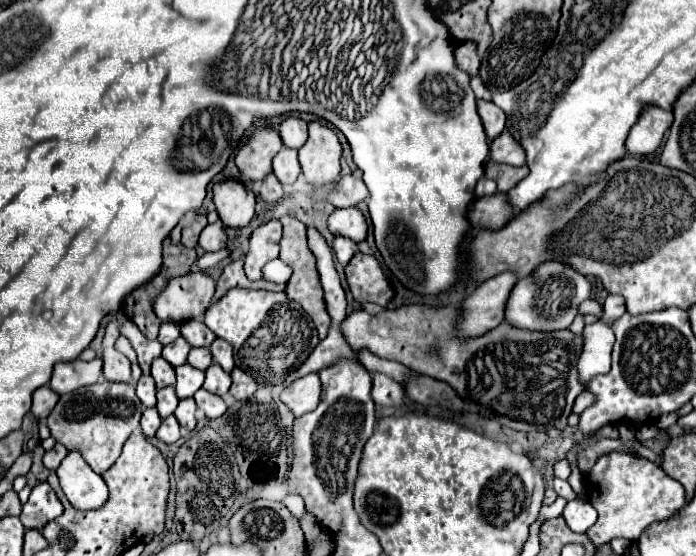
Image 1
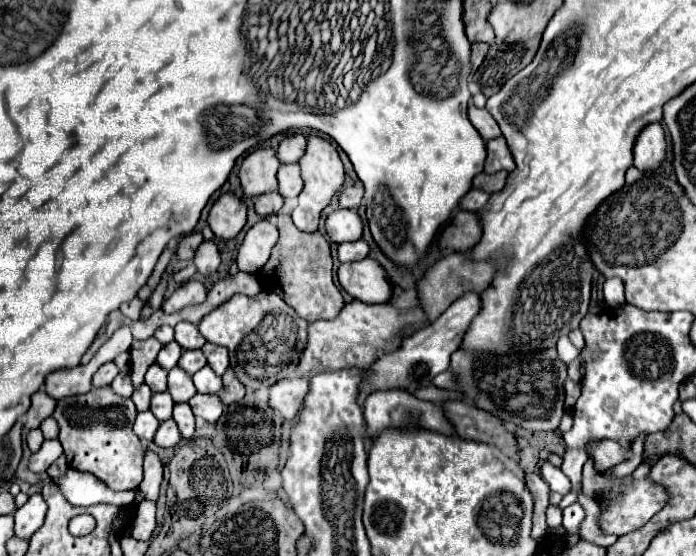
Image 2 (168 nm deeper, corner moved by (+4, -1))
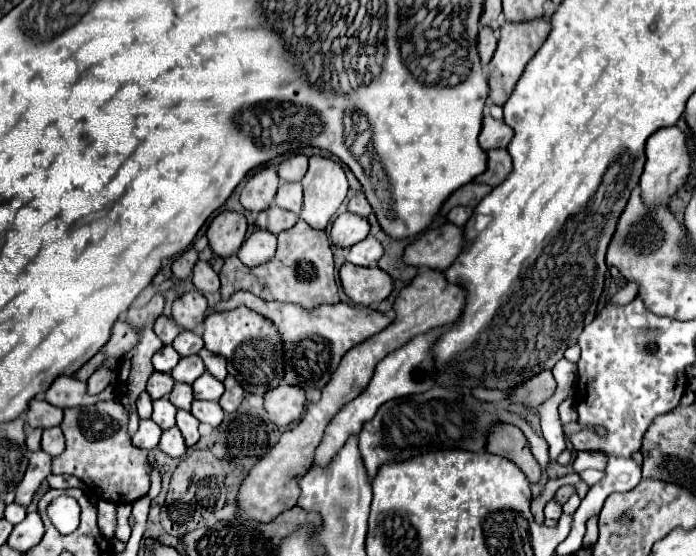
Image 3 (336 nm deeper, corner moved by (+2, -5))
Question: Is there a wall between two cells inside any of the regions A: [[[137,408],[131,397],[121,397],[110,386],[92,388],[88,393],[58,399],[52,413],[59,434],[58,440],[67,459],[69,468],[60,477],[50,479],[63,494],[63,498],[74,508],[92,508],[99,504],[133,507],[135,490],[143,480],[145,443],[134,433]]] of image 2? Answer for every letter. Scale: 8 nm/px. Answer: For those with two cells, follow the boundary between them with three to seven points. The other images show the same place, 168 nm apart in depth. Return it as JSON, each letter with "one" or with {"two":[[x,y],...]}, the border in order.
{"A":{"two":[[69,467],[91,472],[113,490],[134,490]]}}

